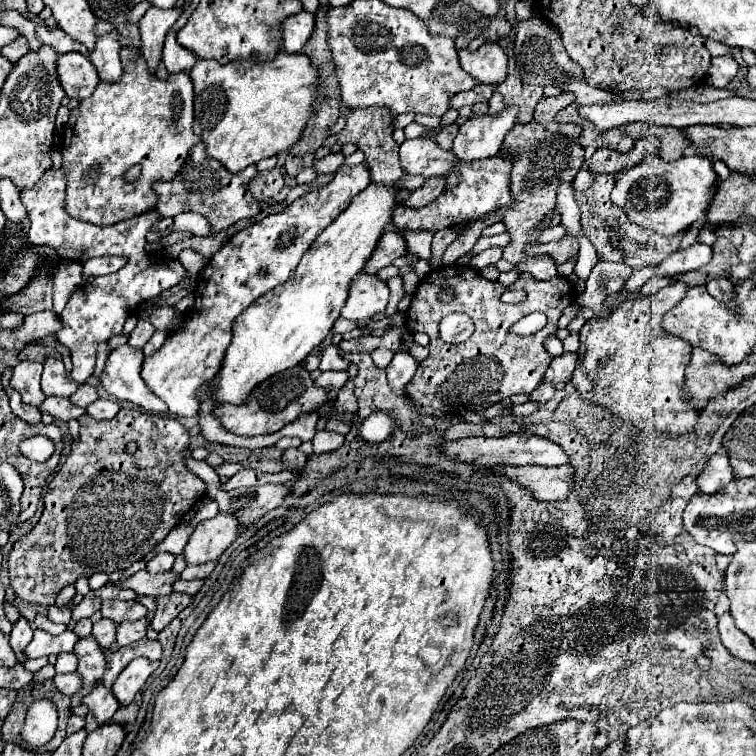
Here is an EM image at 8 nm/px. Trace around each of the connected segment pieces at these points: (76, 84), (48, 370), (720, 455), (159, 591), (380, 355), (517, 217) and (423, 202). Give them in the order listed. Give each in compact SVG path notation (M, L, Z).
M79 52L61 54L57 58L57 78L69 98L89 98L99 84L99 76L91 60Z
M49 356L45 360L41 390L47 396L71 396L77 388L79 388L79 384L71 378L71 374L67 374L63 362L55 356Z
M721 448L721 450L717 450L717 454L713 454L707 460L705 470L697 478L697 486L703 494L715 494L723 486L727 486L733 478L735 478L735 474L733 474L733 468L729 464L727 452L725 452L725 448Z
M141 570L137 574L133 574L129 580L125 582L115 582L119 586L127 586L131 588L135 594L145 594L151 598L163 596L163 594L171 594L173 592L173 582L179 580L179 574L175 572L163 572L163 574L149 574L147 570Z
M377 348L377 350L371 352L371 358L373 358L375 366L379 366L379 368L387 368L393 356L395 356L395 352L391 352L387 348Z
M537 122L515 124L511 132L505 136L501 154L515 154L515 166L511 172L511 190L519 194L519 202L511 206L511 210L497 210L495 214L503 216L507 232L511 234L511 244L503 250L503 260L521 262L529 256L523 252L527 244L537 244L539 230L535 228L543 216L555 208L557 188L563 182L571 182L583 164L583 148L577 140L563 138L561 134L553 134L543 130Z
M437 176L437 178L427 178L423 186L413 190L405 200L405 205L410 208L419 208L419 206L427 206L427 202L433 202L443 190L445 190L447 178L445 176Z

